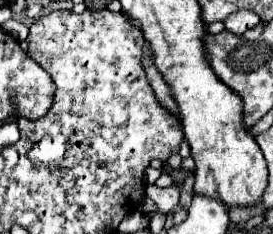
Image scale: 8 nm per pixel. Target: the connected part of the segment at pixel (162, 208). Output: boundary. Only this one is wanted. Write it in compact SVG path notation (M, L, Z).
M150 184L150 186L146 186L146 196L154 200L156 210L158 210L160 214L168 214L168 212L172 212L172 210L178 206L180 184L172 184L170 188L164 188L164 190L152 188L152 184Z

